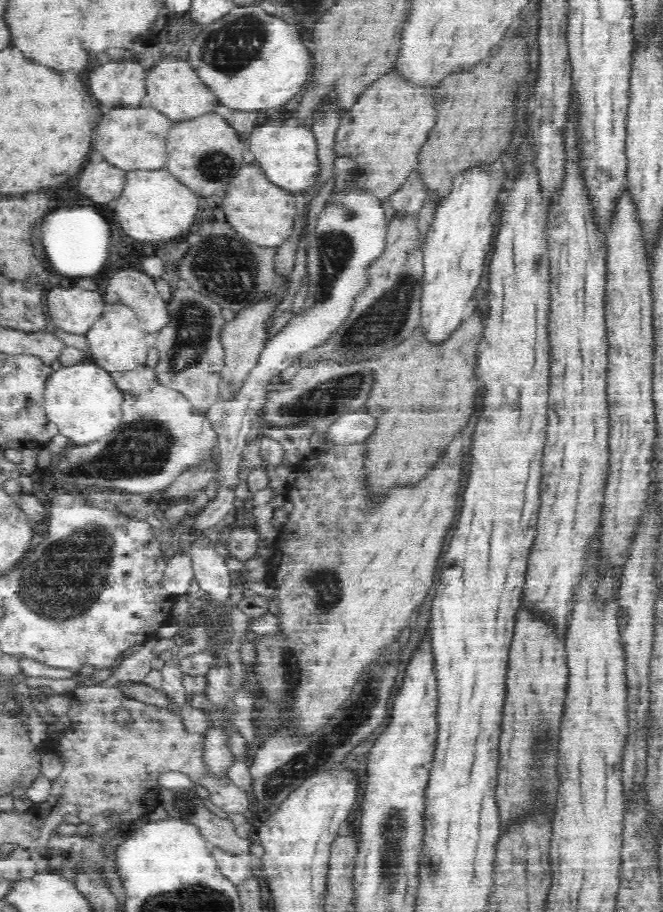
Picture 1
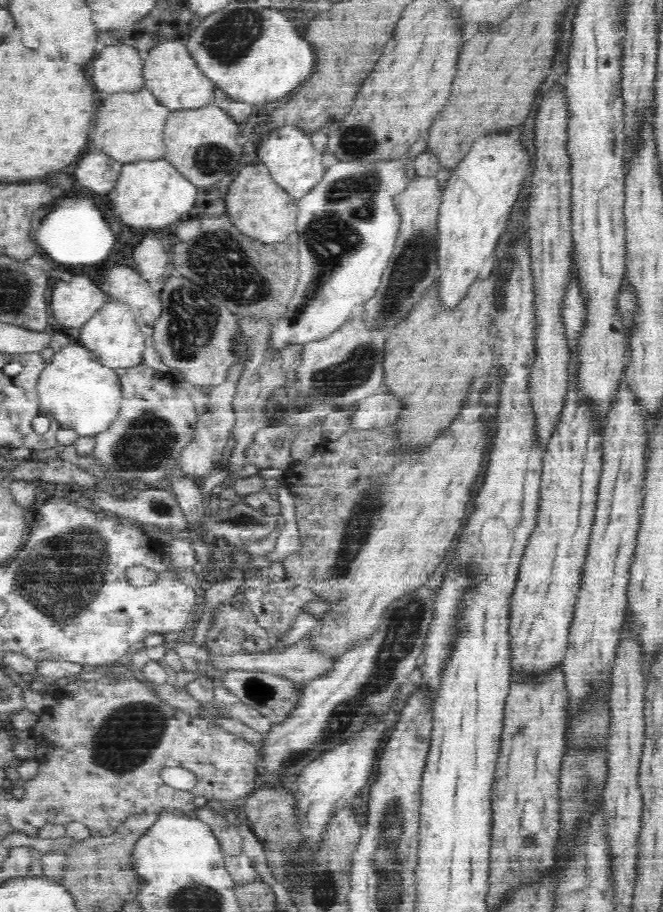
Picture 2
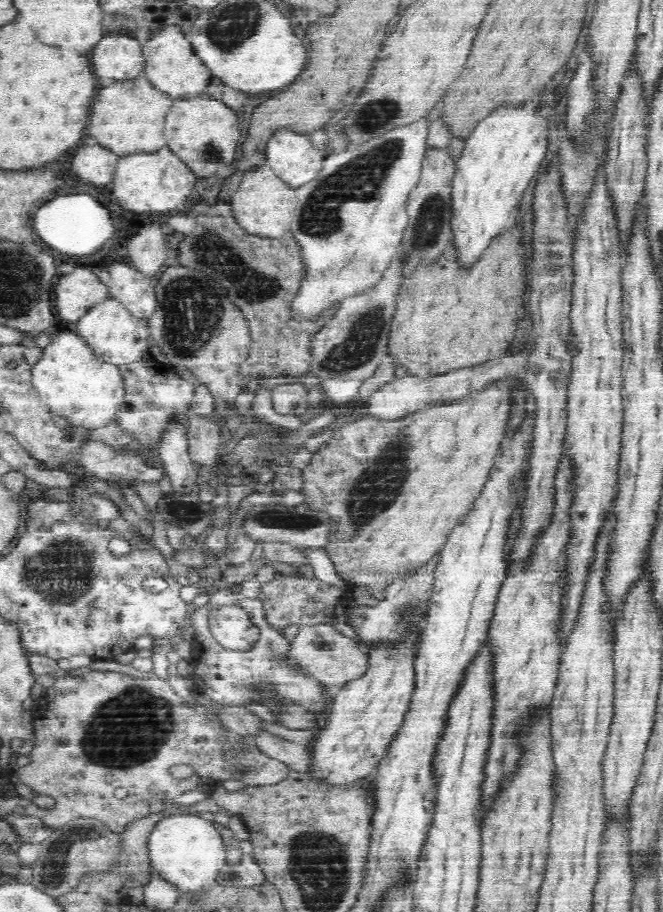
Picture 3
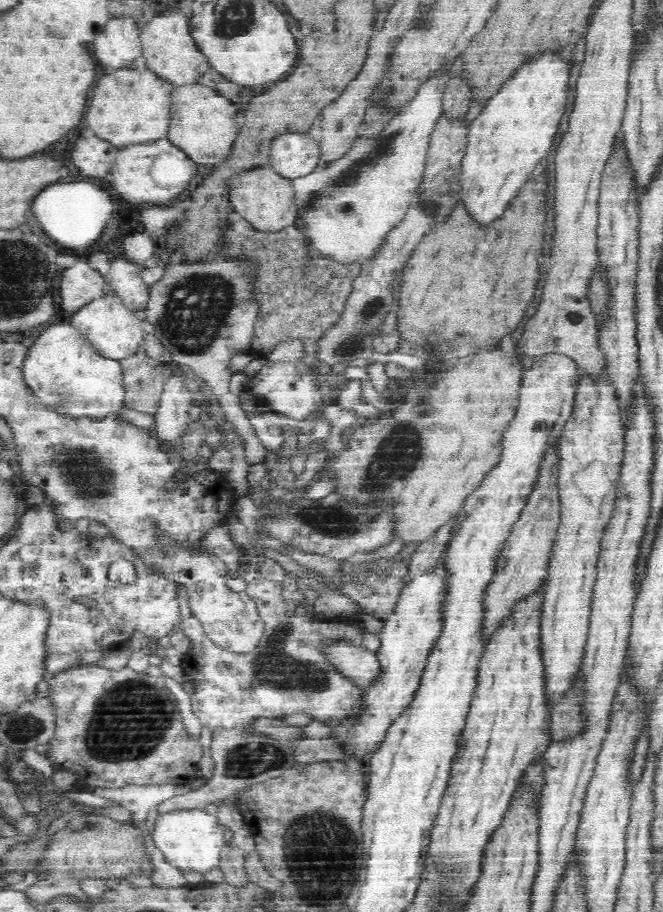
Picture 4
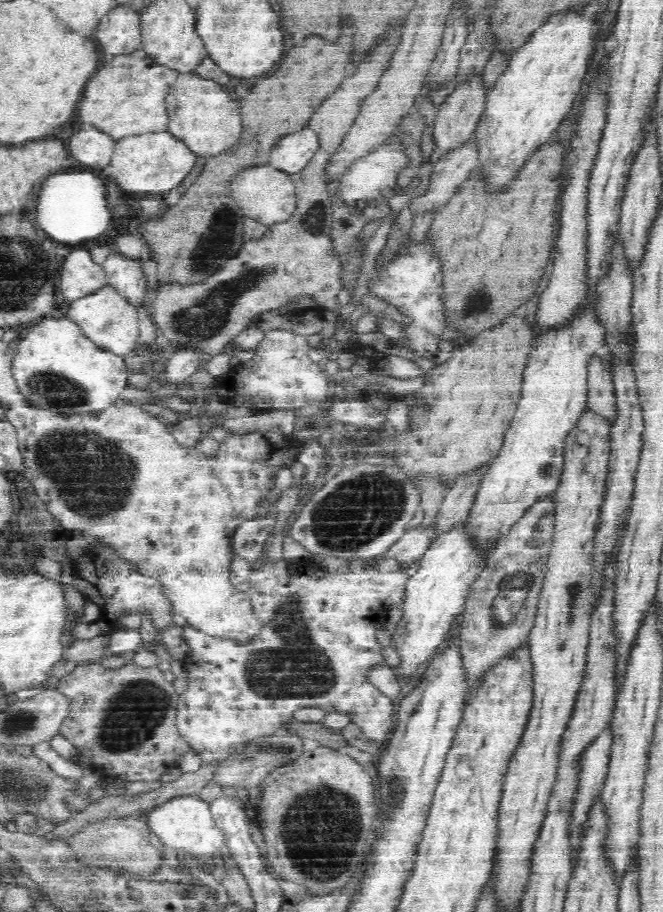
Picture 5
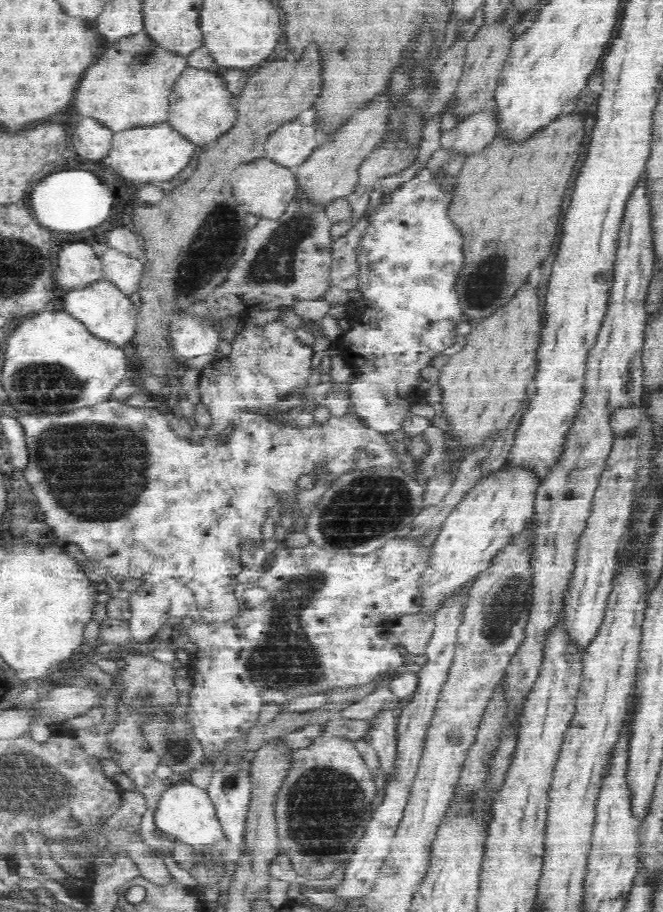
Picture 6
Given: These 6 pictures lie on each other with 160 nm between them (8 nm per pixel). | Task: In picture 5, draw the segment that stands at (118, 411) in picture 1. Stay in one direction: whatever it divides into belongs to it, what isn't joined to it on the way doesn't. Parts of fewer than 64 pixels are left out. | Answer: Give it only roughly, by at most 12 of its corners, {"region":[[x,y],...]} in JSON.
{"region":[[68,316],[14,342],[31,407],[100,412],[129,384],[125,356]]}

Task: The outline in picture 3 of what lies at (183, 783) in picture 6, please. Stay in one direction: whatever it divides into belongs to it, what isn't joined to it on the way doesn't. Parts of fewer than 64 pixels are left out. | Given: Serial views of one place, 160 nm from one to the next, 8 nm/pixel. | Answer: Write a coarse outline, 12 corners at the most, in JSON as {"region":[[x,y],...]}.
{"region":[[203,814],[159,820],[151,866],[181,893],[217,884],[226,865],[218,826]]}

